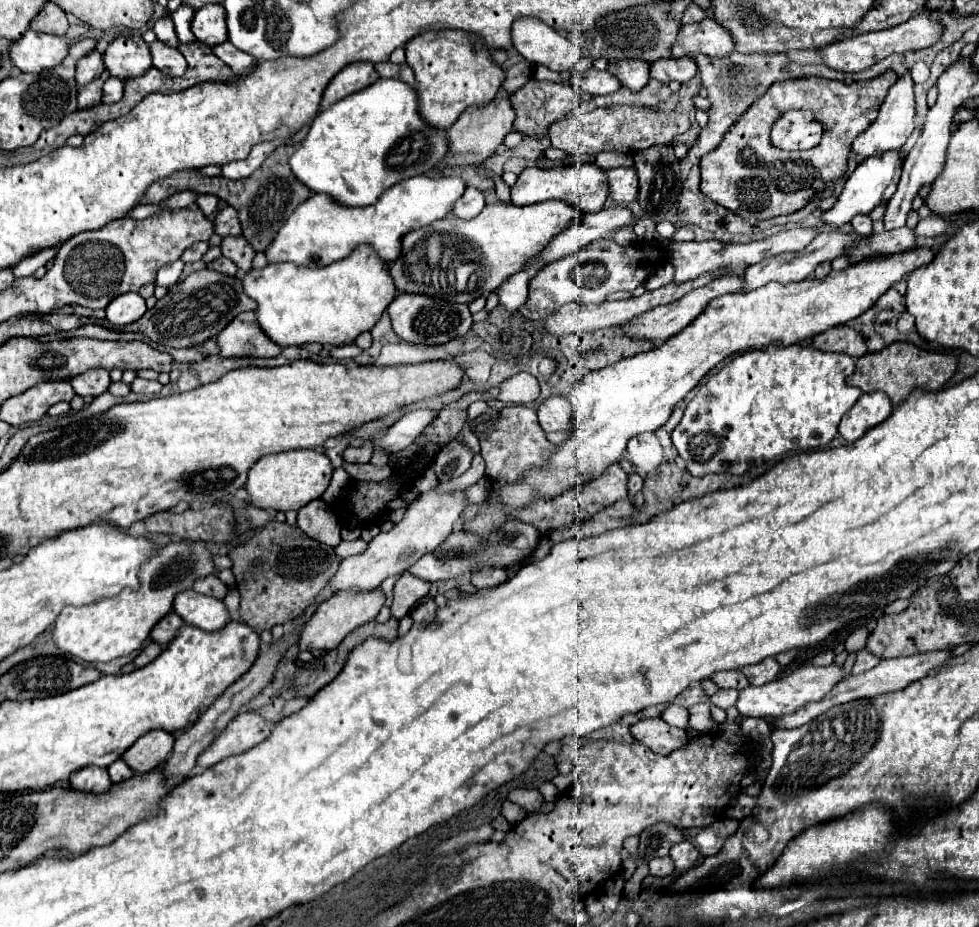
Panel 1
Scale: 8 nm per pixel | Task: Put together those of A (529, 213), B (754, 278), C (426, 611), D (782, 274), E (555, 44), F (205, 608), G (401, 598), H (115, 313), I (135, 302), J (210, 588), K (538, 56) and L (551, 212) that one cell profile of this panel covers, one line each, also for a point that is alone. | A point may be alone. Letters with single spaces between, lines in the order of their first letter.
A L
B D
C
E K
F
G
H I
J

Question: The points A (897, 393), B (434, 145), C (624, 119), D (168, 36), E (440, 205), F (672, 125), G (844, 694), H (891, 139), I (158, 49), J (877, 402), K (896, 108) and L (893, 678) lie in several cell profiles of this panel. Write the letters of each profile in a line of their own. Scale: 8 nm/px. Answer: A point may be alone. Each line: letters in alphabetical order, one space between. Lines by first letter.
A
B
C F
D
E
G L
H K
I
J

